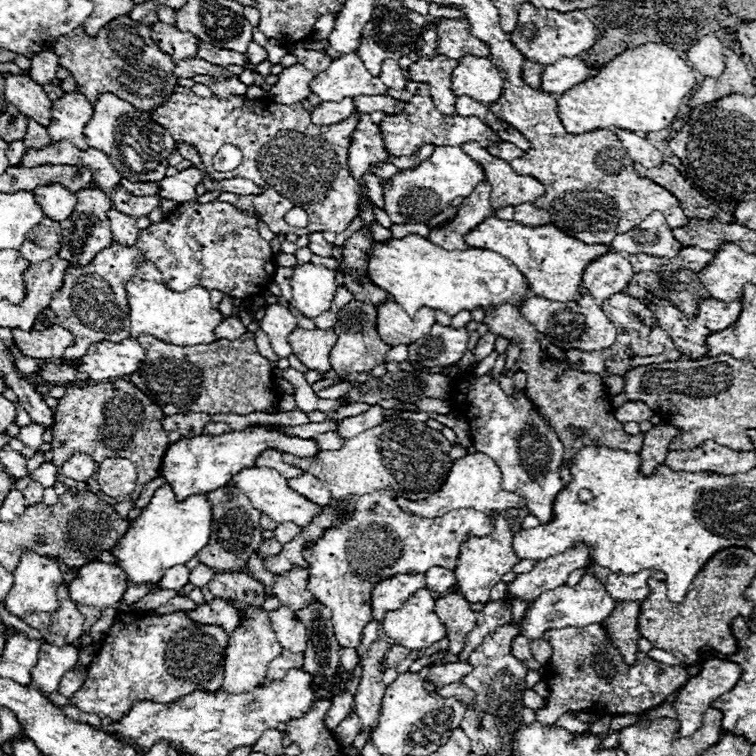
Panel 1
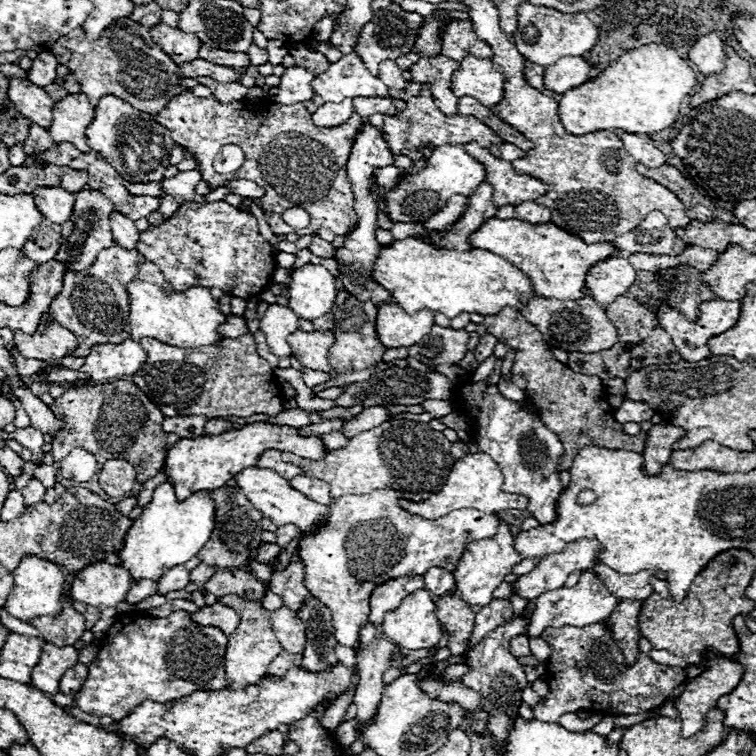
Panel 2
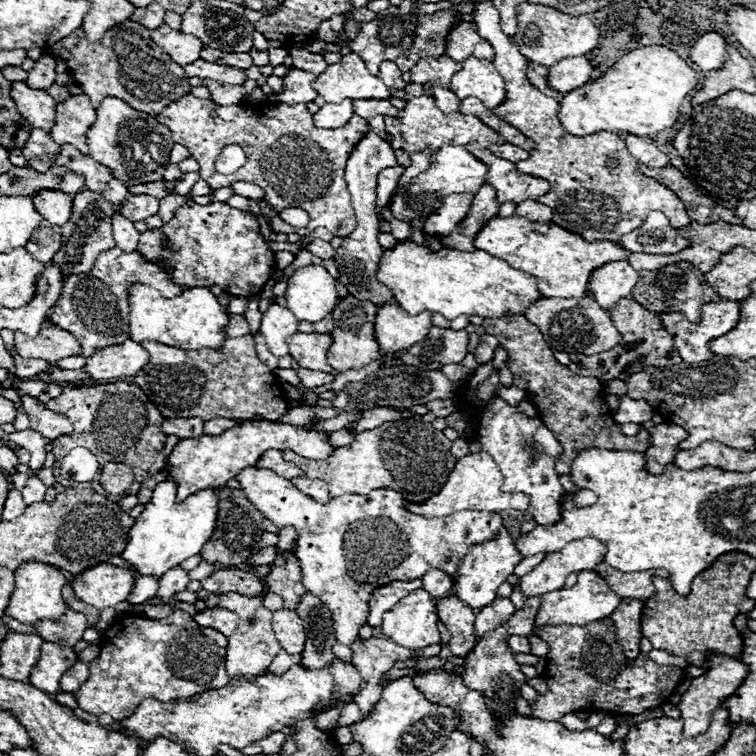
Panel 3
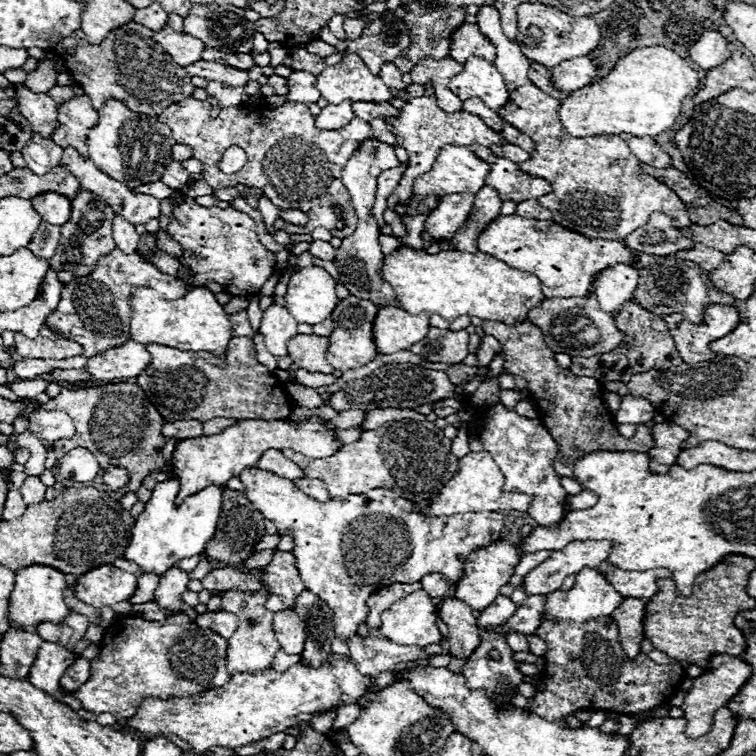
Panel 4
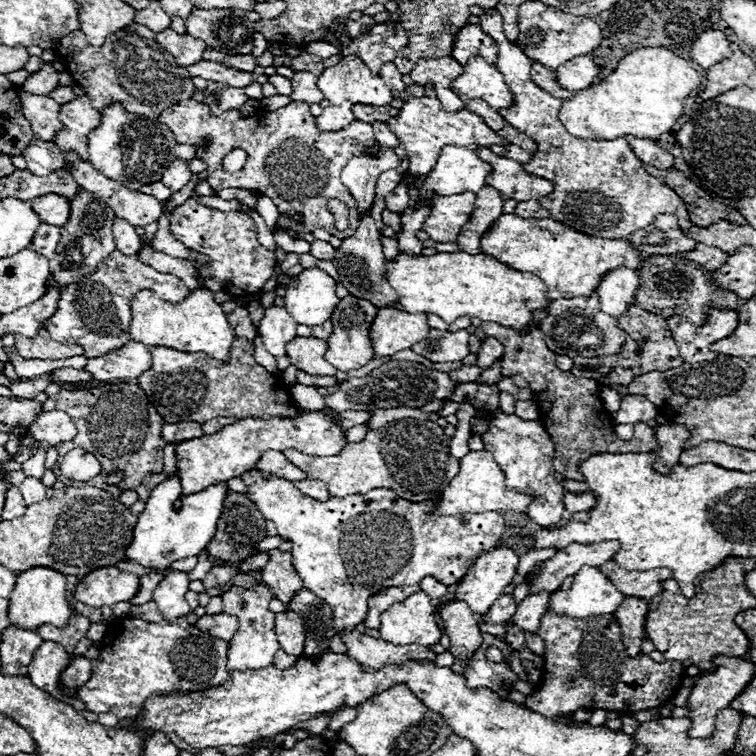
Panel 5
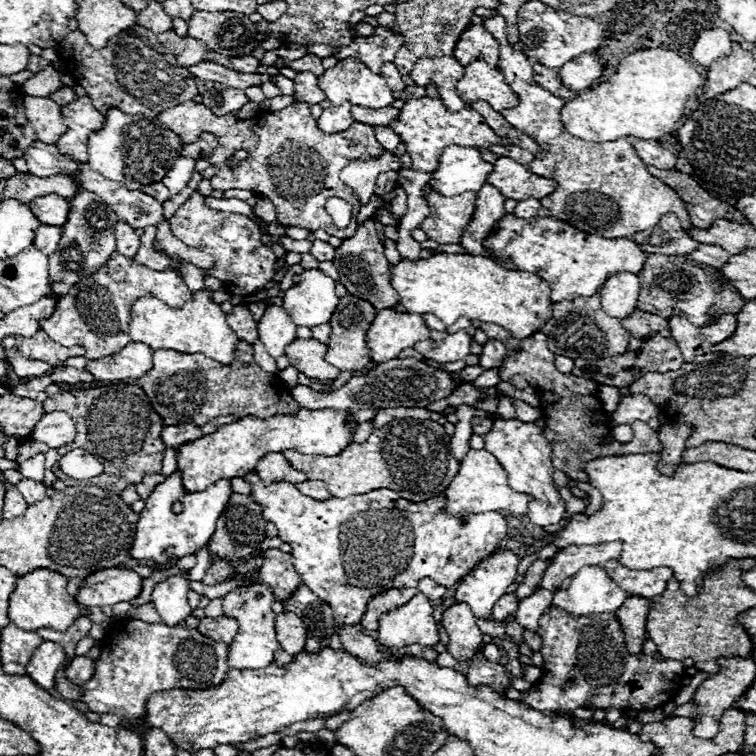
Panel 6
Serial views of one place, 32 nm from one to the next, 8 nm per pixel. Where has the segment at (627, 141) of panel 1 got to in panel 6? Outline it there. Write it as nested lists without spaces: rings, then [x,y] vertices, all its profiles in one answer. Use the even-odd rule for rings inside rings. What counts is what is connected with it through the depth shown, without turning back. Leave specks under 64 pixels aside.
[[[628,138],[630,142],[634,142],[634,150],[638,152],[638,156],[642,158],[642,162],[646,166],[656,166],[656,168],[666,168],[666,170],[674,170],[676,168],[676,156],[662,148],[658,142],[648,142],[648,140],[638,140],[638,138]]]

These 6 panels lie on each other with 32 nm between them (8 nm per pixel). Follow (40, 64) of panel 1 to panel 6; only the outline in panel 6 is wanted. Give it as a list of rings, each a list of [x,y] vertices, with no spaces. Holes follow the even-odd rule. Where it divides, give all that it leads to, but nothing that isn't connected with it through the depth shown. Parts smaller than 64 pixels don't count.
[[[52,66],[44,68],[42,72],[34,74],[32,78],[28,78],[24,84],[22,84],[22,90],[28,94],[28,96],[38,96],[38,98],[48,98],[52,92],[56,92],[58,88],[62,88],[62,82],[60,82],[60,72]]]

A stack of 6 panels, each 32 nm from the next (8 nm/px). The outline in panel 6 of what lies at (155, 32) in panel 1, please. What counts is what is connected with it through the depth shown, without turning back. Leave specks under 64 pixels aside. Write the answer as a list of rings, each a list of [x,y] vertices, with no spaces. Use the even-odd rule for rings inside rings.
[[[174,30],[158,34],[158,40],[160,40],[160,44],[164,44],[176,56],[176,62],[184,68],[190,68],[190,66],[204,62],[204,54],[206,54],[208,46],[202,44],[200,40],[194,40],[190,36],[180,38]]]

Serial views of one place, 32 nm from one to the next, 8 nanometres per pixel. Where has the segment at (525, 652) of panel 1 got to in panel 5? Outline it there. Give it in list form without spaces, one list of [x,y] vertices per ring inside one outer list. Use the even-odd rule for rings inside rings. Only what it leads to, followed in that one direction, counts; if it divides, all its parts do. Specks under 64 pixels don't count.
[[[508,626],[506,628],[506,642],[514,648],[514,650],[520,650],[522,646],[526,646],[526,640],[524,640],[524,632],[518,628],[518,626]]]

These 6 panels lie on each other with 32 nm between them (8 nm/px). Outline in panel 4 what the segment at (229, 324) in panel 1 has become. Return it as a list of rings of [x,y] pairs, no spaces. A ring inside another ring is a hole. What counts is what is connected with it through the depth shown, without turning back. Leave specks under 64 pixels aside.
[[[238,310],[234,314],[228,314],[228,320],[232,324],[232,336],[246,336],[246,338],[254,338],[254,330],[250,326],[248,314],[246,310]]]

